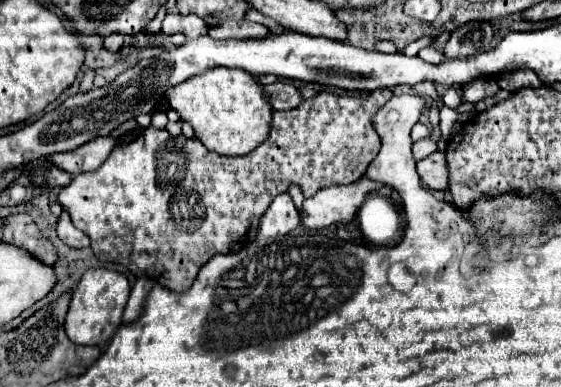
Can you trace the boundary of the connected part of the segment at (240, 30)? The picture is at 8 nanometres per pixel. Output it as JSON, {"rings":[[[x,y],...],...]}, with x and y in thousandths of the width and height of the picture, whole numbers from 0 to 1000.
{"rings":[[[401,54],[390,70],[376,70],[373,75],[373,96],[380,101],[469,101],[476,96],[480,75],[462,65],[462,59],[447,59],[447,54]]]}

